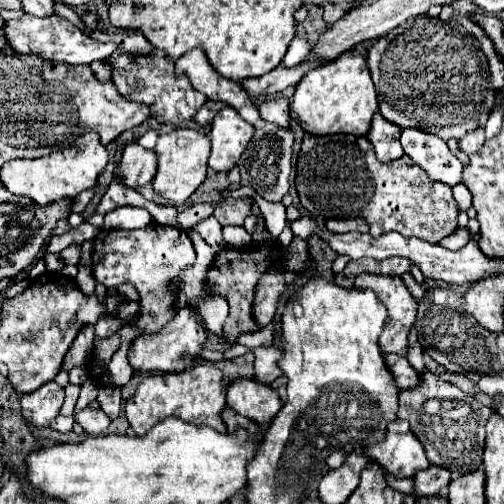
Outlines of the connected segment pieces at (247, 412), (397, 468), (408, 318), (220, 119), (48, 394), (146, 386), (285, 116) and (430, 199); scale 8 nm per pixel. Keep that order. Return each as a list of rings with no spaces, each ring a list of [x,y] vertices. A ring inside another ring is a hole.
[[[251,378],[229,384],[227,406],[257,424],[269,424],[281,410],[281,400],[277,392],[269,388],[269,384],[261,384]]]
[[[403,420],[389,422],[385,440],[365,448],[365,454],[397,478],[411,478],[411,474],[429,466],[421,442],[413,436],[409,422]]]
[[[359,274],[355,278],[357,286],[369,286],[379,302],[389,308],[385,328],[379,336],[381,350],[407,356],[409,350],[409,332],[417,314],[417,300],[411,296],[407,286],[397,276],[377,276],[377,274]]]
[[[223,106],[211,122],[209,166],[215,172],[229,172],[247,148],[253,132],[253,126],[245,122],[231,106]]]
[[[47,382],[39,390],[21,398],[21,414],[33,426],[47,426],[57,414],[65,400],[65,392],[57,382]]]
[[[213,364],[195,366],[177,374],[149,376],[139,384],[137,392],[125,404],[129,426],[135,430],[137,436],[147,434],[157,422],[169,416],[177,416],[183,422],[191,422],[191,424],[203,424],[221,434],[227,434],[227,424],[221,420],[223,408],[225,408],[223,374]]]
[[[273,96],[259,104],[261,118],[275,122],[279,126],[289,126],[289,98],[285,96]]]
[[[305,136],[303,146],[297,158],[297,178],[295,188],[299,194],[299,200],[305,210],[309,210],[313,216],[321,216],[325,220],[329,218],[363,218],[369,224],[369,230],[373,236],[381,236],[389,230],[395,230],[403,236],[417,236],[425,242],[439,242],[441,238],[449,236],[457,228],[457,216],[459,206],[451,194],[451,186],[431,180],[429,174],[417,166],[407,154],[403,154],[399,160],[393,162],[381,162],[375,156],[375,150],[367,136],[327,136],[327,138],[315,138]]]

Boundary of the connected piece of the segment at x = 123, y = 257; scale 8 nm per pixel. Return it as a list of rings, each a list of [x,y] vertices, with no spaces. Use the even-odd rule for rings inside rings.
[[[151,222],[149,226],[141,228],[141,230],[115,230],[115,232],[99,232],[97,238],[93,240],[93,276],[99,284],[103,284],[105,288],[117,286],[121,282],[129,282],[137,288],[139,292],[139,312],[135,316],[135,320],[129,324],[133,330],[137,330],[139,334],[145,334],[145,330],[139,330],[139,318],[151,318],[151,334],[161,330],[167,322],[171,322],[177,314],[177,288],[179,288],[179,276],[191,268],[195,264],[195,250],[193,244],[189,240],[189,236],[179,230],[179,228],[171,228],[171,226],[159,226],[155,222]]]

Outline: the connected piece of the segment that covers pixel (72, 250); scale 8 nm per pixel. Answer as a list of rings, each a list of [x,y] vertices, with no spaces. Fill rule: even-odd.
[[[69,246],[69,248],[61,250],[59,256],[65,264],[77,264],[79,258],[81,258],[81,246]]]

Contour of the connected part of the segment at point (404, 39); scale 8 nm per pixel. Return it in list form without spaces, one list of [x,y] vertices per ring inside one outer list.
[[[419,16],[413,24],[405,24],[397,30],[391,30],[379,42],[375,42],[367,52],[367,66],[371,70],[377,98],[379,98],[379,112],[401,128],[419,128],[423,132],[435,134],[441,140],[449,138],[463,138],[467,130],[475,130],[487,122],[491,108],[495,106],[495,90],[491,86],[491,72],[487,58],[479,46],[479,42],[469,36],[461,24],[455,20],[439,20],[429,16]]]

